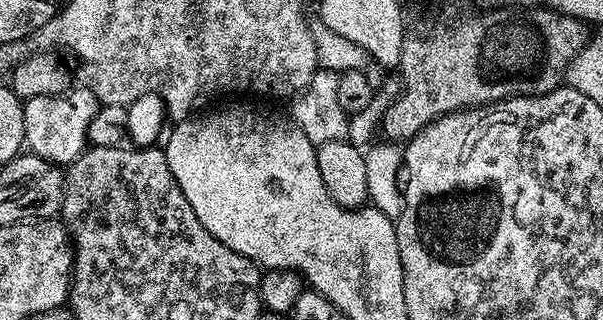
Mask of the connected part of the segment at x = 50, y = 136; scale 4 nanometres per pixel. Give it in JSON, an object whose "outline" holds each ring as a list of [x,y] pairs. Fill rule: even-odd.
{"outline":[[[71,88],[56,95],[36,95],[25,98],[24,111],[24,145],[35,157],[43,157],[52,165],[69,167],[87,148],[89,124],[99,111],[98,96],[90,89]]]}

